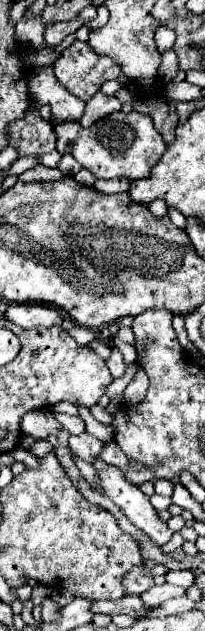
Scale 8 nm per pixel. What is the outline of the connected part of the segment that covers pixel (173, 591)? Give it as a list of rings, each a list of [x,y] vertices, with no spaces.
[[[163,583],[163,585],[155,585],[151,587],[149,591],[145,591],[141,595],[143,603],[149,605],[149,607],[157,607],[161,603],[165,603],[167,599],[173,599],[173,597],[181,597],[185,595],[185,589],[183,587],[177,587],[177,585],[171,585],[171,583]]]

